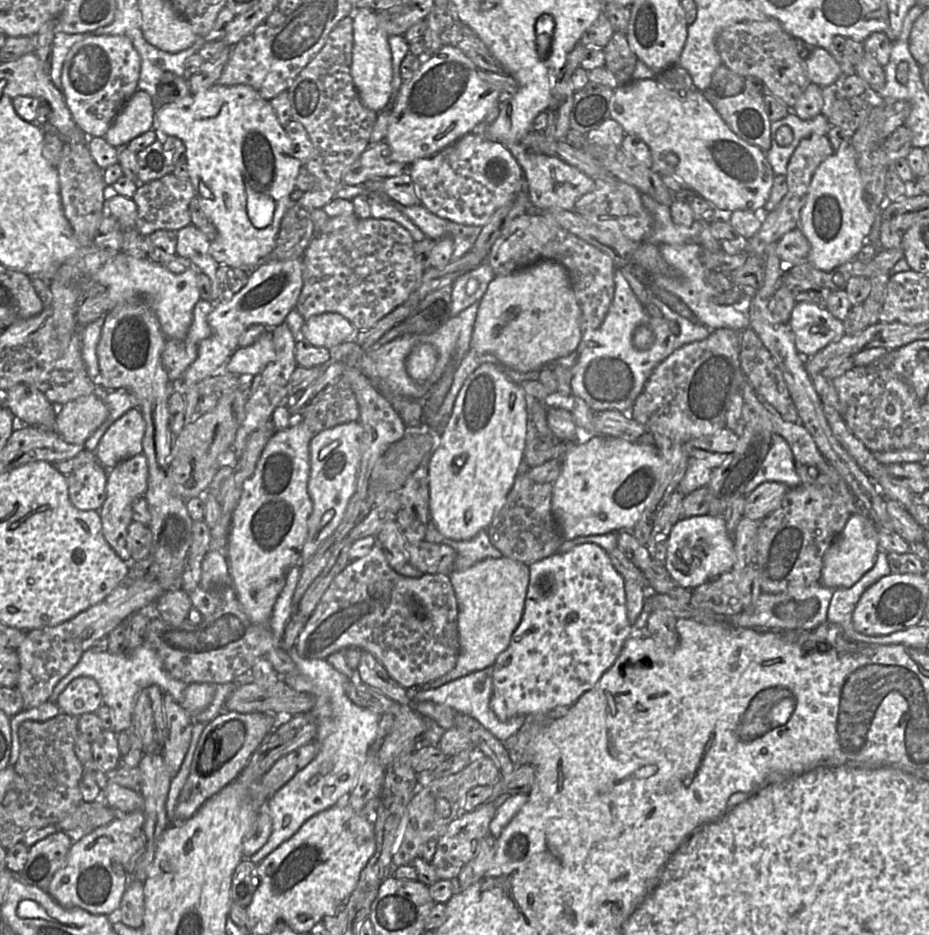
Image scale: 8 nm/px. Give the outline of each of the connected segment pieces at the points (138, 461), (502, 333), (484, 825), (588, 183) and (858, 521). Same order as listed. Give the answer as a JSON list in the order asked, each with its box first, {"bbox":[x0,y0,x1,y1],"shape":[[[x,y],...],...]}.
[{"bbox":[99,454,148,562],"shape":[[[143,454],[135,455],[107,469],[106,499],[99,509],[102,522],[102,532],[105,540],[124,561],[131,562],[131,555],[127,547],[128,527],[133,520],[133,503],[143,498],[148,486],[148,463]]]},{"bbox":[470,259,581,372],"shape":[[[540,259],[489,283],[479,301],[470,349],[491,354],[516,371],[530,372],[571,354],[581,337],[580,309],[568,271],[559,262]]]},{"bbox":[430,802,498,880],"shape":[[[487,802],[475,810],[462,813],[436,840],[436,851],[430,863],[440,880],[455,880],[463,866],[472,859],[480,841],[487,836],[492,836],[490,823],[498,807],[494,802]]]},{"bbox":[505,144,595,211],"shape":[[[505,144],[505,147],[520,165],[527,186],[528,196],[535,208],[561,208],[573,211],[576,201],[591,192],[595,181],[576,167],[555,157],[537,154],[518,144]]]},{"bbox":[821,513,879,589],"shape":[[[861,513],[853,514],[823,556],[821,584],[832,589],[852,587],[874,566],[879,551],[878,530],[873,521]]]}]

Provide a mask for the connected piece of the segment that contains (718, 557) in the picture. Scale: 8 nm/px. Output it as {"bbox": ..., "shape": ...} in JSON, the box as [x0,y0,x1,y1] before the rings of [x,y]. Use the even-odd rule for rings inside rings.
{"bbox":[664,514,735,589],"shape":[[[710,514],[679,519],[668,535],[664,566],[682,587],[694,589],[732,570],[735,543],[728,534],[723,516]]]}

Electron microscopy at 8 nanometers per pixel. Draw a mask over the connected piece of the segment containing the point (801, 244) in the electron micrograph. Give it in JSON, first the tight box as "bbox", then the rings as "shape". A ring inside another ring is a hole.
{"bbox":[777,227,810,271],"shape":[[[799,227],[784,234],[777,243],[777,255],[782,271],[807,263],[810,250],[810,243]]]}

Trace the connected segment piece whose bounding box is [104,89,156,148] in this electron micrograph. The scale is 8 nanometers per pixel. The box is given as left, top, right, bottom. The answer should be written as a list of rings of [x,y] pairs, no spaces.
[[[138,89],[115,117],[105,140],[116,148],[126,147],[132,139],[153,129],[155,112],[151,96]]]

